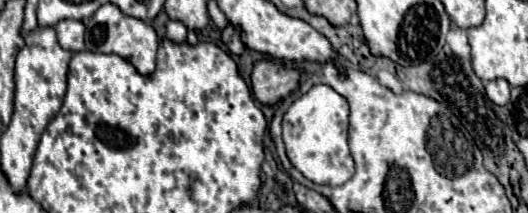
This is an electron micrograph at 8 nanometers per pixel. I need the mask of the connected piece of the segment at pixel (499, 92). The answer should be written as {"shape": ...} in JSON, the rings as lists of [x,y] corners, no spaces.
{"shape":[[[495,79],[495,81],[489,81],[485,85],[485,93],[487,97],[495,103],[495,105],[507,105],[507,99],[509,99],[509,83],[505,79]]]}

